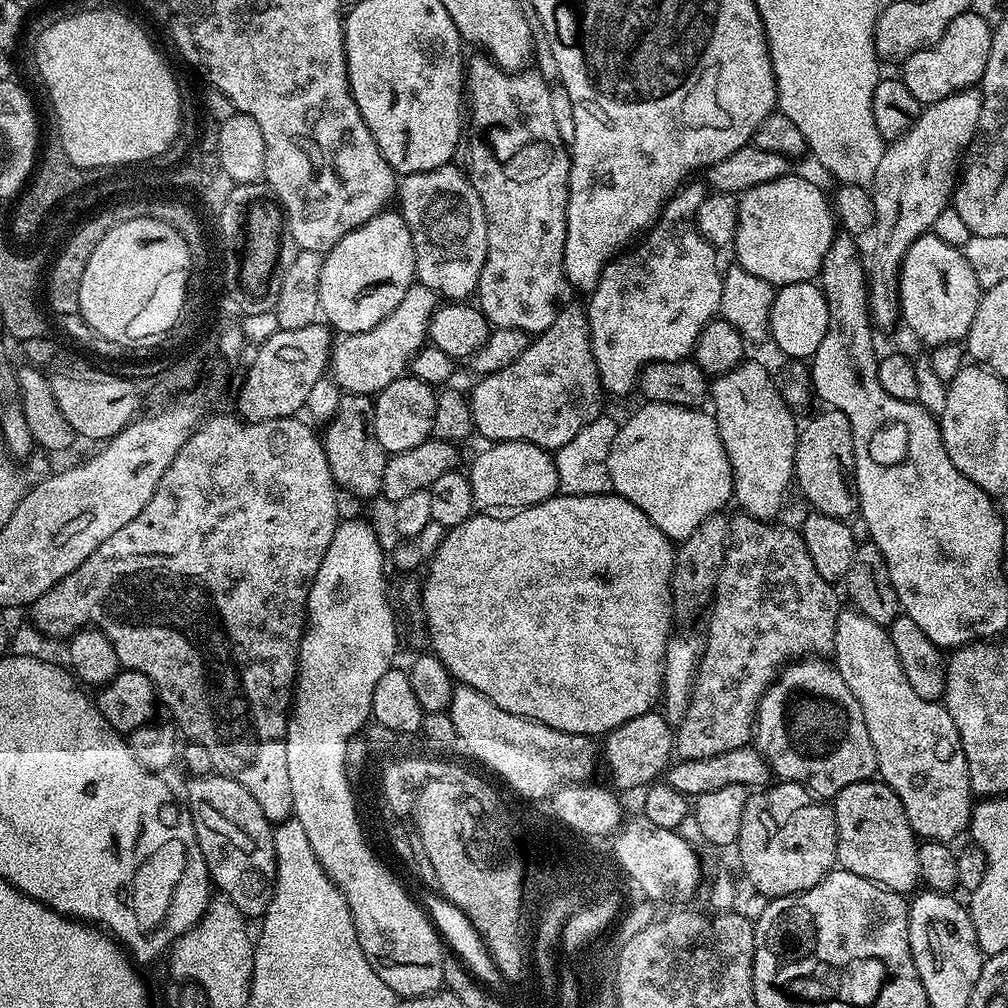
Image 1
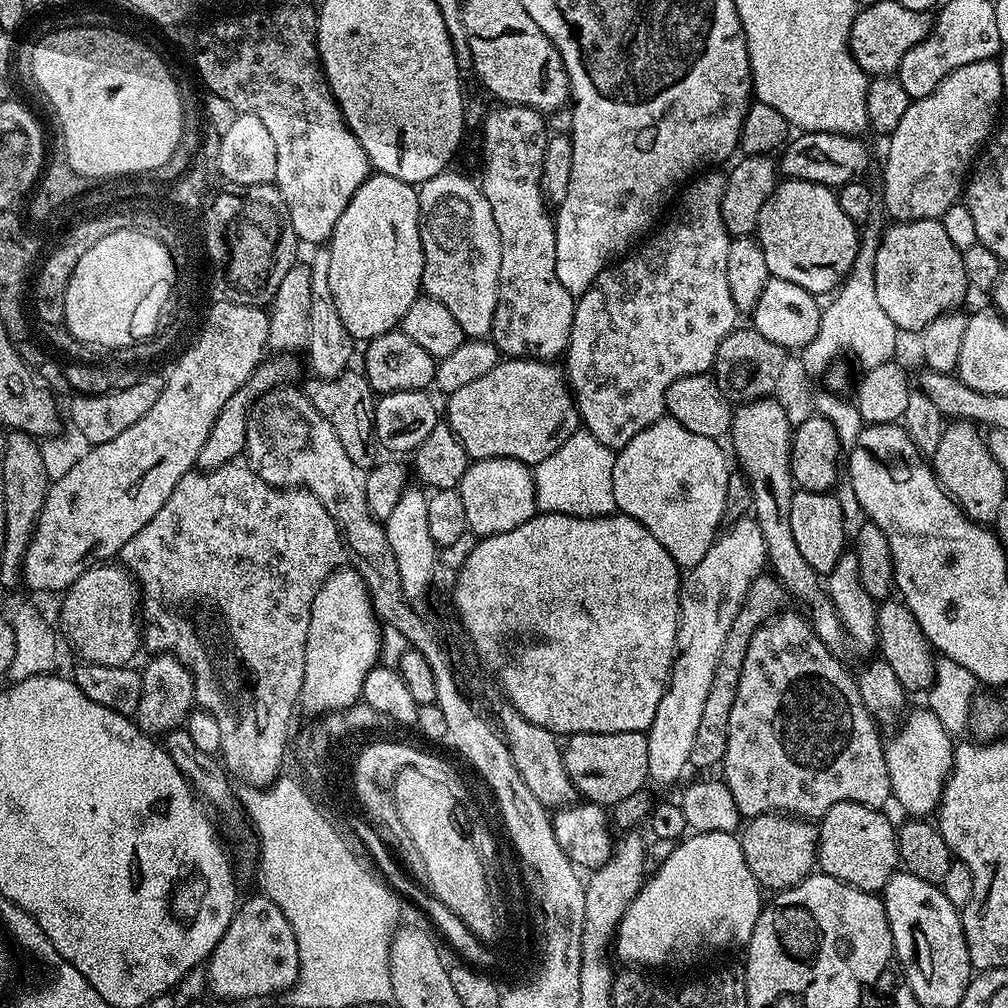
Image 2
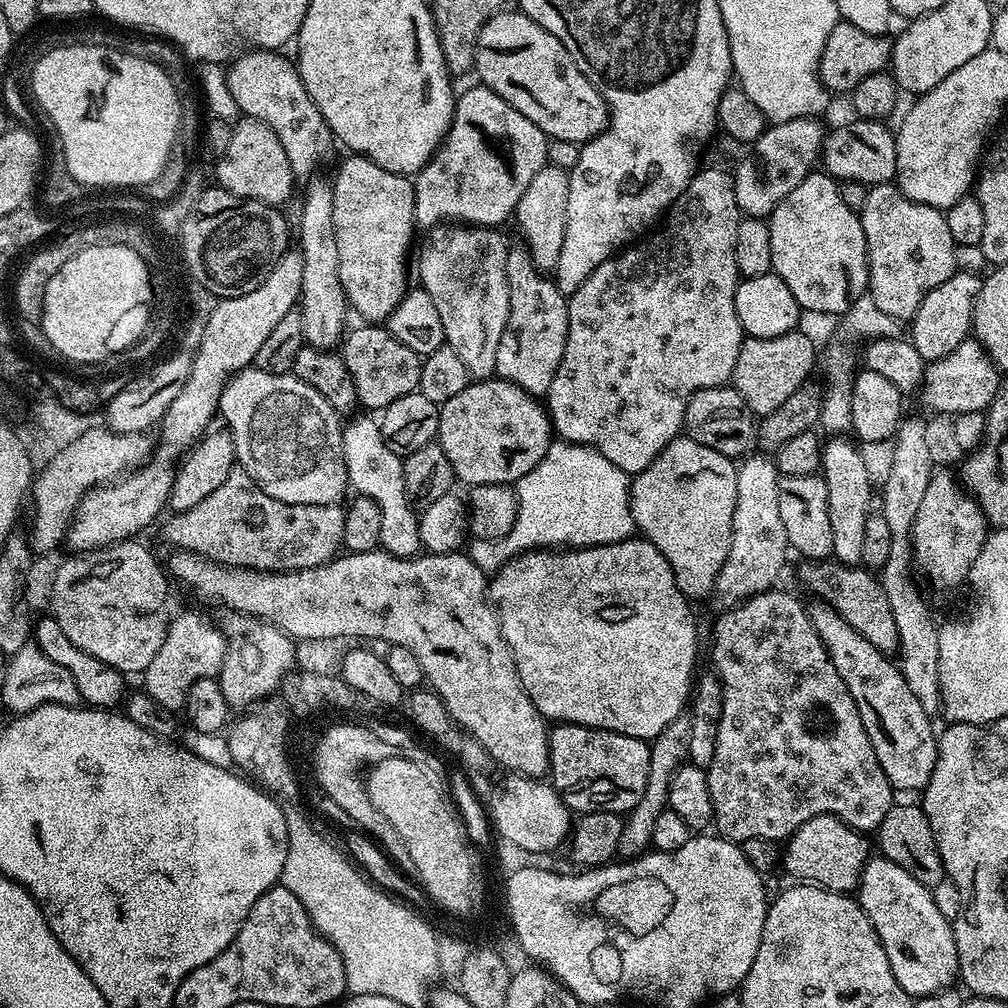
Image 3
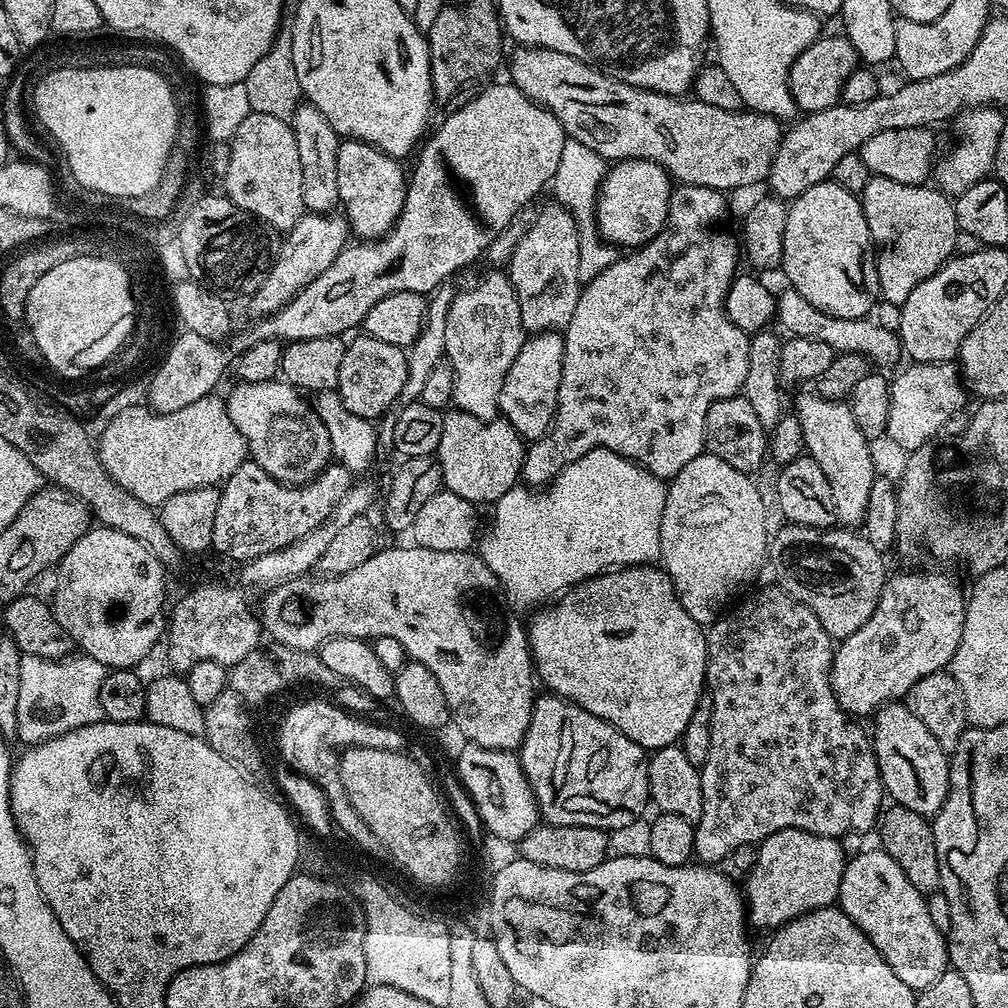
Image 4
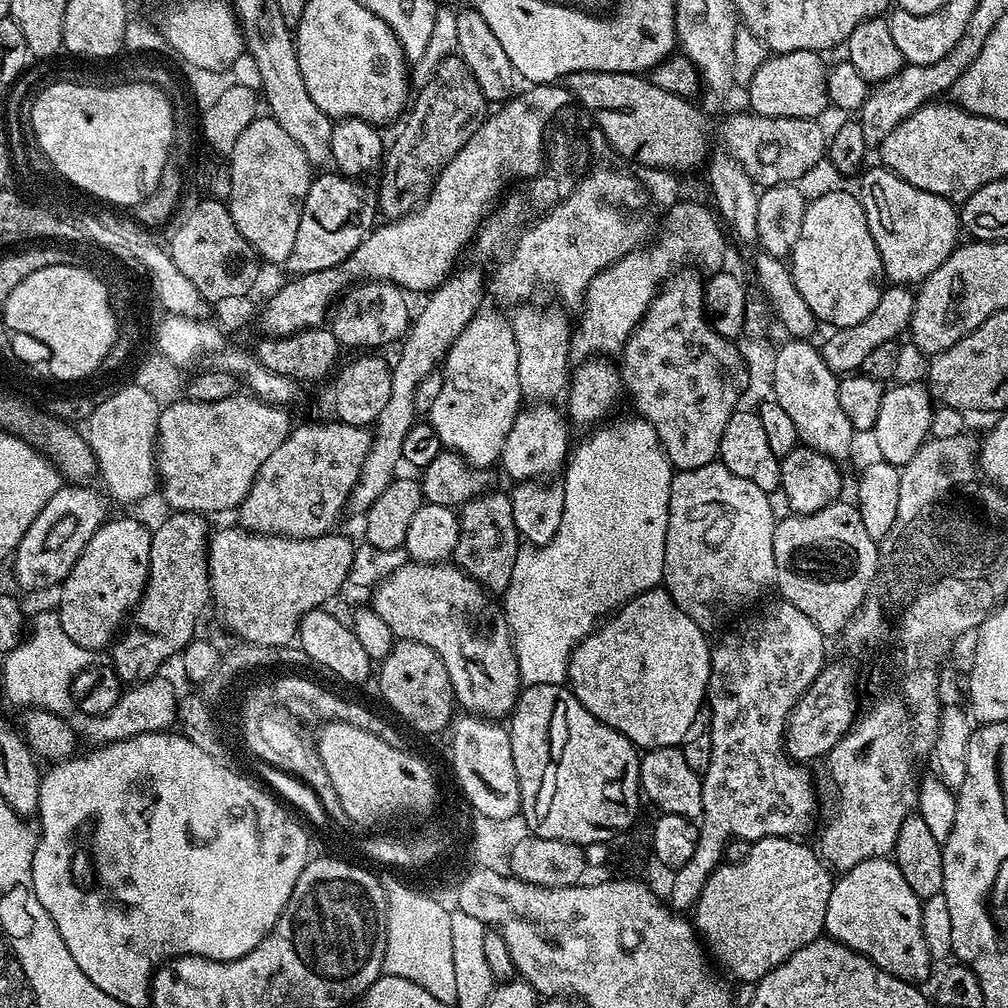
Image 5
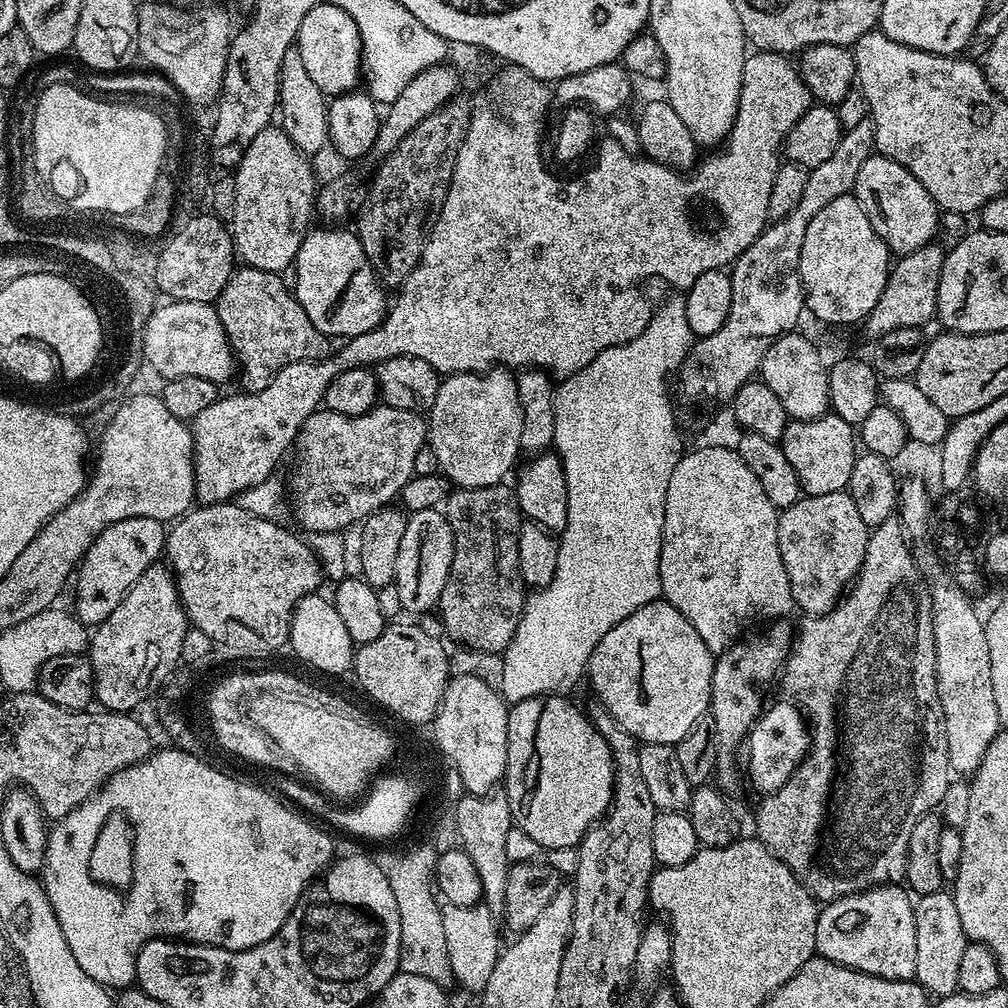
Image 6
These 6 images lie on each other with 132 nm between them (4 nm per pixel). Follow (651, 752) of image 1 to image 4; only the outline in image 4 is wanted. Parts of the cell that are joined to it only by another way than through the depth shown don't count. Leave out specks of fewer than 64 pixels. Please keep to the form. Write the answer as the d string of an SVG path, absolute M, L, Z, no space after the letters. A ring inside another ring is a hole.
M555 694L537 695L532 706L532 721L524 735L524 743L518 749L520 767L524 769L524 776L536 795L536 807L545 824L557 824L558 826L594 826L605 830L612 828L628 828L644 812L644 804L649 803L648 798L648 756L645 749L635 744L626 734L619 732L615 726L607 720L590 714L586 709L578 707L570 700L562 700Z

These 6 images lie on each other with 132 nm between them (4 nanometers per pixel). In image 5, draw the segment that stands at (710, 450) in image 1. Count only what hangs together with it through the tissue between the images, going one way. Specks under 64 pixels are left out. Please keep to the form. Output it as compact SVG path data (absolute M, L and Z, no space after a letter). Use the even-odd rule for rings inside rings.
M719 462L698 466L685 472L677 471L673 475L662 584L671 594L673 602L699 628L711 630L718 627L731 612L739 613L755 605L761 599L759 596L768 587L773 587L776 578L774 530L778 513L772 509L772 504L768 500L771 500L769 493L754 486L754 482L746 478L738 478L738 474L734 474L725 464Z

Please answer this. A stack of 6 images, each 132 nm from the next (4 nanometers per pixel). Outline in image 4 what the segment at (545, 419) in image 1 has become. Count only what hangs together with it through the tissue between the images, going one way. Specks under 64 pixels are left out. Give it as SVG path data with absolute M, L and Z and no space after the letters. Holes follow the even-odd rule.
M459 410L444 412L442 438L435 450L444 475L445 489L458 498L466 498L474 505L495 505L511 488L517 487L524 470L526 442L503 418L493 418L487 422L475 420L470 414Z

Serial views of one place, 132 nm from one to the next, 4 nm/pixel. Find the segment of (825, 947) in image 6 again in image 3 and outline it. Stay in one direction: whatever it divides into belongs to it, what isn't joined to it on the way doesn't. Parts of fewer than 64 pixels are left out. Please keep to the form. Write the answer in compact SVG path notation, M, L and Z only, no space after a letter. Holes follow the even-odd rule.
M877 855L869 859L860 875L858 899L886 950L886 958L890 958L894 978L909 996L929 996L957 983L958 946L954 946L952 924L938 911L932 889L910 878L902 866L894 866L885 856Z

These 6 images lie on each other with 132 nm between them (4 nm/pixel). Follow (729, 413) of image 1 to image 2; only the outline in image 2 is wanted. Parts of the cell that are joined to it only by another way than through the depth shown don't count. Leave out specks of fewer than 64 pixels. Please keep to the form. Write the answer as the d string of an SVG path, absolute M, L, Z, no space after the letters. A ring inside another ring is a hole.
M777 399L749 400L733 411L730 441L732 440L732 448L736 451L736 460L741 464L737 465L742 469L752 491L751 515L762 530L762 538L766 538L771 571L783 584L785 593L801 604L799 607L806 613L813 634L831 652L840 654L844 647L849 647L848 632L842 626L836 607L828 597L821 573L815 572L806 563L806 558L802 558L790 530L790 502L794 491L790 466L793 431L794 425L788 420L786 410Z

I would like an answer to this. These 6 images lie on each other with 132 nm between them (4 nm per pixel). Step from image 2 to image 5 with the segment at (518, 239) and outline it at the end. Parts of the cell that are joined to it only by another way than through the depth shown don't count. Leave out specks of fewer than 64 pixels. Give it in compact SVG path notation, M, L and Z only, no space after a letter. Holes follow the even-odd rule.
M540 402L535 406L521 407L520 413L514 418L514 426L510 434L506 434L506 446L502 450L498 461L499 467L504 467L504 472L509 476L509 481L519 482L521 480L538 480L541 478L552 478L552 476L565 467L570 455L570 443L568 444L568 424L565 413L556 409L557 405L552 402Z

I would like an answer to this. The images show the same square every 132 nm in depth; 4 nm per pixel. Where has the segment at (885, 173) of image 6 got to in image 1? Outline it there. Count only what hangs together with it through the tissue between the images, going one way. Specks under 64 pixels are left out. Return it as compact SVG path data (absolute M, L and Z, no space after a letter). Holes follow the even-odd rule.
M929 234L917 238L910 250L906 250L904 260L900 263L900 316L903 327L914 330L924 346L963 341L974 322L981 295L978 279L961 249L942 242L942 238L935 234Z

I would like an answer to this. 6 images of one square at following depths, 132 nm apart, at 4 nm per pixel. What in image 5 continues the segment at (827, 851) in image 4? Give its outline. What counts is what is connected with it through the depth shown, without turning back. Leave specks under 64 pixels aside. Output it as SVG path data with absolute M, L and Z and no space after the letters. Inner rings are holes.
M786 836L755 841L742 863L721 863L710 874L706 886L702 886L702 894L694 905L694 927L706 941L707 951L711 955L713 952L717 962L724 964L725 970L736 980L760 980L790 958L794 950L821 939L834 876L815 847L807 848L800 843L804 842Z

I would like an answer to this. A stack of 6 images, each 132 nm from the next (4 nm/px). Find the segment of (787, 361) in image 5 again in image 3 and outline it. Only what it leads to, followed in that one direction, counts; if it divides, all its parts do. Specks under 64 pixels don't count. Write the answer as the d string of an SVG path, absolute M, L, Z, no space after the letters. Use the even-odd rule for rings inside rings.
M832 438L823 445L820 453L820 466L826 482L826 498L830 502L830 531L834 537L832 556L837 565L863 565L862 545L866 530L866 514L872 511L872 476L868 473L868 464L851 439Z

